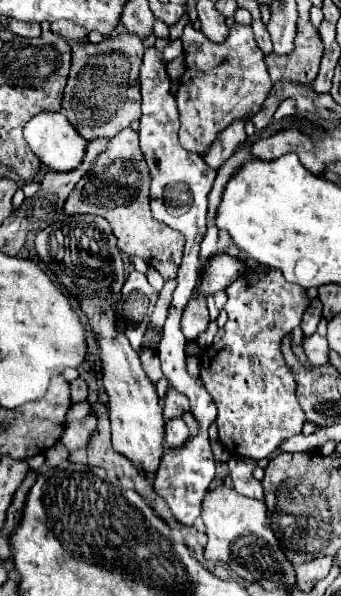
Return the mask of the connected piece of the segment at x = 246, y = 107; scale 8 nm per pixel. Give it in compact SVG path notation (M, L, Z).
M190 23L184 27L184 81L180 81L176 103L180 111L180 145L204 155L212 141L232 121L252 119L266 101L272 81L264 63L264 53L254 41L252 27L232 23L230 35L222 45L210 43Z

